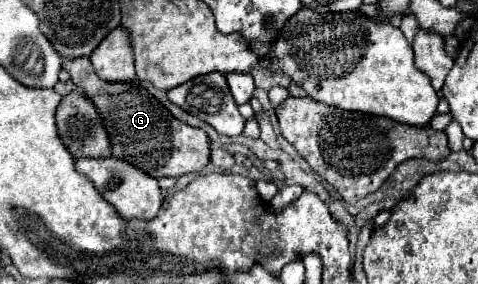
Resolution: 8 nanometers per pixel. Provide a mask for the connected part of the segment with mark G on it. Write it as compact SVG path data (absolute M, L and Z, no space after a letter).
M89 57L83 59L65 59L63 69L71 73L71 81L85 91L85 95L99 109L101 119L105 121L113 157L133 163L151 177L181 177L185 173L201 171L209 163L209 137L203 129L189 127L175 119L157 99L153 99L147 89L137 83L103 83L91 71Z

